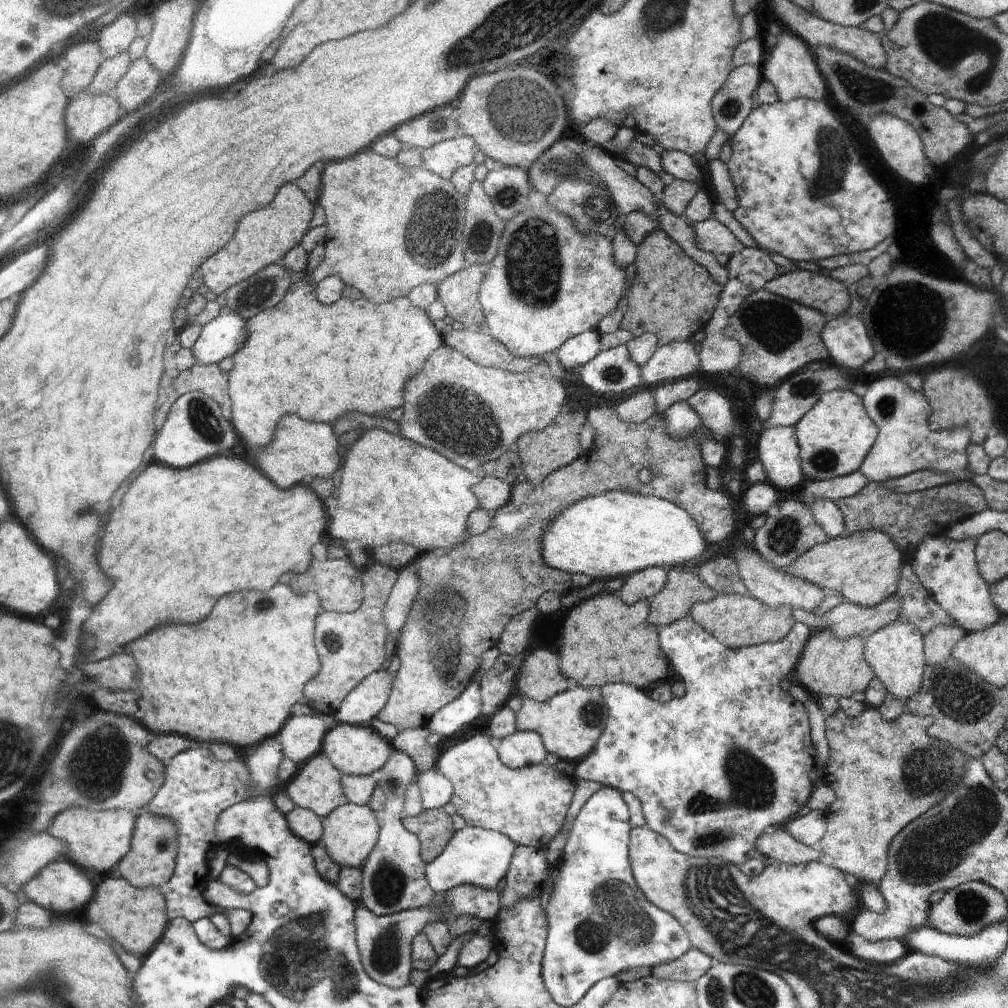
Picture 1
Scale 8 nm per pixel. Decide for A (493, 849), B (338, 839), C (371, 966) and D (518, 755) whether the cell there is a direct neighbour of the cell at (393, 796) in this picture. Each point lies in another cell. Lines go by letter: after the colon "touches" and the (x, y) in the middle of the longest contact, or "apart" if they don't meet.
A: touches (434, 889)
B: touches (372, 848)
C: touches (402, 910)
D: apart

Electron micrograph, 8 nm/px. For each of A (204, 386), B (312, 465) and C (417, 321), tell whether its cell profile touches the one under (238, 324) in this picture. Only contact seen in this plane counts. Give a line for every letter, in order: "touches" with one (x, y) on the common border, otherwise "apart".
A: touches (206, 364)
B: apart
C: touches (246, 329)

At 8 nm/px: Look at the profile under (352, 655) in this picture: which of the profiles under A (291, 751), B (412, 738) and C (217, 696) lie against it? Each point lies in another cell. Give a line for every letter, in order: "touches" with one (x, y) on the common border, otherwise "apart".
A: touches (323, 713)
B: apart
C: touches (314, 636)

